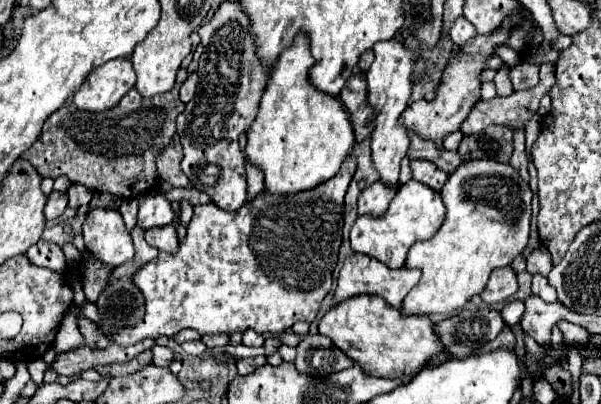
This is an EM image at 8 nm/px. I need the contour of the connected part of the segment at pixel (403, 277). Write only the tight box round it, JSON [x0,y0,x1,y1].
[335,252,421,308]

